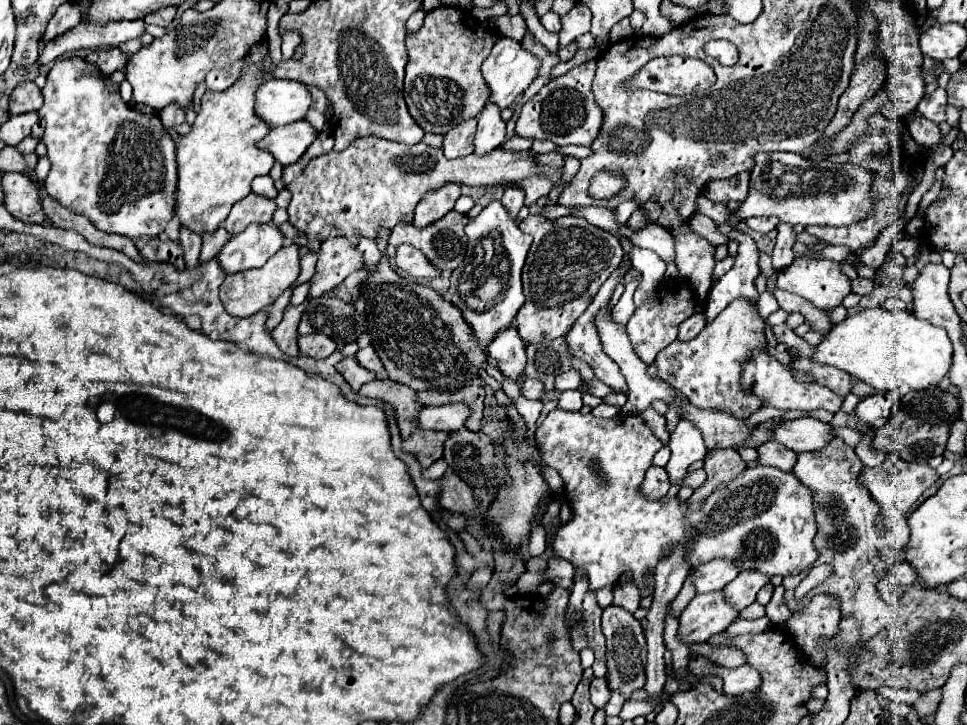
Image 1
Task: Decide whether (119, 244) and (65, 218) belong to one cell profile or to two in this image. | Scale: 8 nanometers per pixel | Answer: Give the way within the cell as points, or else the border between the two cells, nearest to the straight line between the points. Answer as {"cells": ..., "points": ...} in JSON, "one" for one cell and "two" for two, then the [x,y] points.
{"cells":"one","points":[[90,233]]}

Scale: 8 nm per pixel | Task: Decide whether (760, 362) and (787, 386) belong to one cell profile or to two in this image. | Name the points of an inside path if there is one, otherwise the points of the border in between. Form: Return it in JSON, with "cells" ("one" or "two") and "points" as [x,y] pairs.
{"cells":"one","points":[[765,383],[778,389]]}

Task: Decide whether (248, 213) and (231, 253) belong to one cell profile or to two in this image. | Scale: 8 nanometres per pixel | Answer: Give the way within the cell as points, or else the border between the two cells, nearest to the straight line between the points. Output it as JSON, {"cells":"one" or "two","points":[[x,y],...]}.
{"cells":"two","points":[[230,236],[238,235],[252,224],[264,225],[265,223],[272,222]]}

